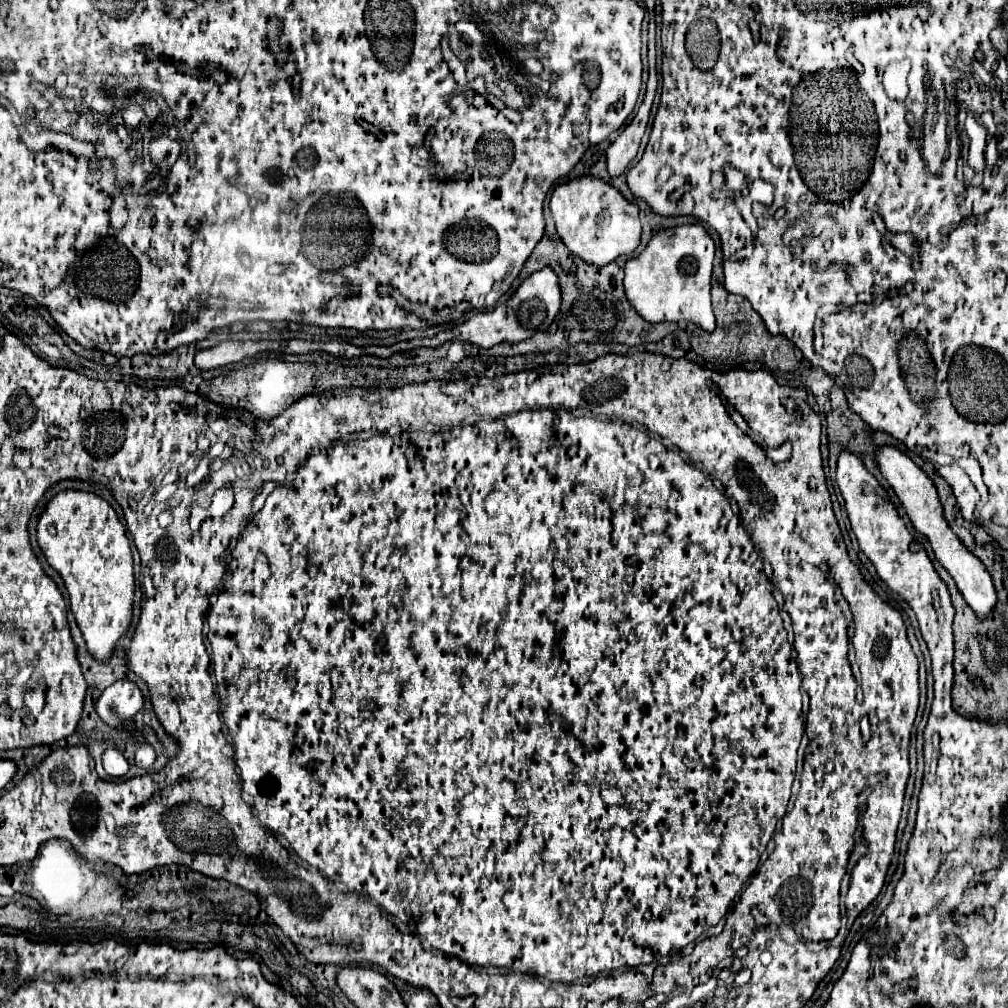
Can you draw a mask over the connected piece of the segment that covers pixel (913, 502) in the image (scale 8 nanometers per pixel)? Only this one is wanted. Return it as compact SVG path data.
M884 445L884 447L878 447L876 449L876 455L874 455L878 467L880 467L880 473L884 475L884 479L890 483L890 487L894 489L894 493L898 495L900 503L904 505L904 511L906 515L910 517L912 525L916 531L920 531L922 535L928 537L932 549L934 549L934 555L936 559L942 563L942 567L954 577L962 597L966 599L966 603L970 605L970 609L976 613L978 619L986 621L994 607L996 607L996 601L998 601L998 595L996 595L996 589L994 589L994 583L992 583L992 577L990 573L986 571L986 567L982 565L982 561L970 553L962 541L952 533L952 529L948 527L944 515L942 515L942 505L940 505L940 499L938 499L938 493L936 493L936 487L934 483L930 481L930 477L918 467L914 465L914 461L904 455L902 451L898 451L896 447L890 447L890 445Z

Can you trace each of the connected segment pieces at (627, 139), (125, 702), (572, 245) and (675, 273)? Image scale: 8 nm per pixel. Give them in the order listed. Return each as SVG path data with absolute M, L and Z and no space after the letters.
M648 115L644 119L634 117L632 123L626 125L626 129L618 135L618 139L608 147L606 167L608 167L610 177L620 177L628 169L630 161L638 153L638 145L646 131L646 125L648 125Z
M116 681L96 701L96 711L104 723L120 729L144 707L144 693L132 681Z
M584 175L558 185L550 199L550 213L568 251L588 265L604 267L620 255L632 255L640 243L638 207L628 203L620 191L604 179Z
M680 225L656 233L646 249L626 263L624 289L632 307L650 323L694 323L704 331L714 331L714 311L710 305L710 275L714 241L702 225Z

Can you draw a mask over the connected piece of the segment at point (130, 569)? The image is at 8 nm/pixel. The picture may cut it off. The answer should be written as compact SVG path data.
M62 491L52 497L38 521L38 543L48 563L66 583L70 609L90 655L100 663L108 663L114 647L130 631L134 615L134 559L116 511L94 493Z

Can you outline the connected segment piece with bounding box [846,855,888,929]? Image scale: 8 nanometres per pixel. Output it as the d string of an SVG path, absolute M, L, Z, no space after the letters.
M861 856L860 863L855 864L851 870L851 881L850 881L850 891L848 891L848 903L846 903L846 925L850 929L853 925L855 919L861 914L862 911L876 899L876 895L880 893L882 885L884 885L884 875L886 875L886 869L888 869L888 857L884 857L884 861L870 861L870 859L862 859Z

